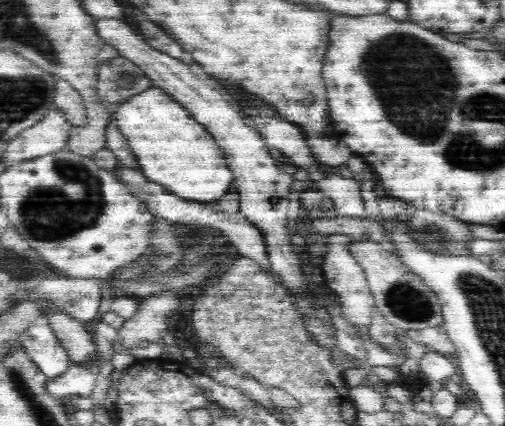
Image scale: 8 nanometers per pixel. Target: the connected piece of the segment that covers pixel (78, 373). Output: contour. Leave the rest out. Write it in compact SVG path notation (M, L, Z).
M72 363L63 373L46 377L43 388L58 403L70 396L89 396L95 386L99 368L100 363L99 367L94 368L83 368Z

